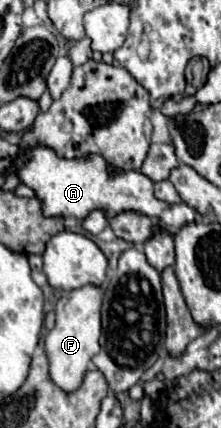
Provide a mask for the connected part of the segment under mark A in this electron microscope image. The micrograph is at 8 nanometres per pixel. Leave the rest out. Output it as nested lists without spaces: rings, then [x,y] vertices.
[[[36,147],[32,151],[24,153],[26,163],[16,169],[20,175],[20,181],[36,191],[36,197],[42,203],[44,215],[58,215],[68,217],[74,215],[80,221],[92,211],[102,209],[108,217],[114,217],[120,211],[132,209],[138,213],[144,213],[148,217],[158,217],[172,233],[176,233],[186,221],[202,221],[204,217],[190,205],[176,203],[170,205],[166,201],[160,201],[154,197],[152,181],[144,177],[140,171],[128,171],[128,173],[116,173],[114,179],[108,175],[106,161],[100,155],[92,155],[88,159],[60,159],[56,153],[48,147]]]

